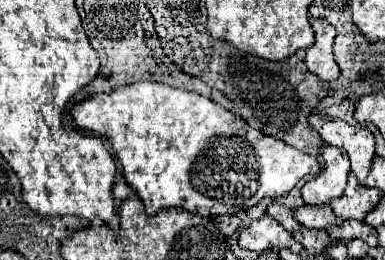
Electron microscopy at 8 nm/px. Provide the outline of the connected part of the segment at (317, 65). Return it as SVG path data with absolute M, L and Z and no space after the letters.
M324 19L314 21L312 29L316 33L316 43L314 47L306 49L306 67L322 81L336 81L340 75L340 69L332 57L332 41L336 37L336 31Z

